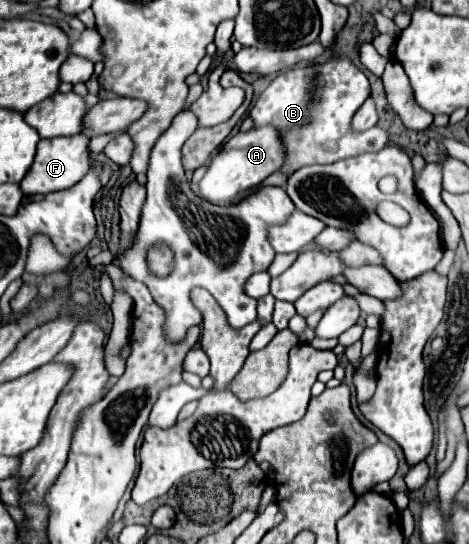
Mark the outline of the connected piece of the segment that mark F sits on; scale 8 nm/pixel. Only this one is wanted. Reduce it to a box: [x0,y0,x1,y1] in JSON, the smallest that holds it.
[20,134,92,194]

